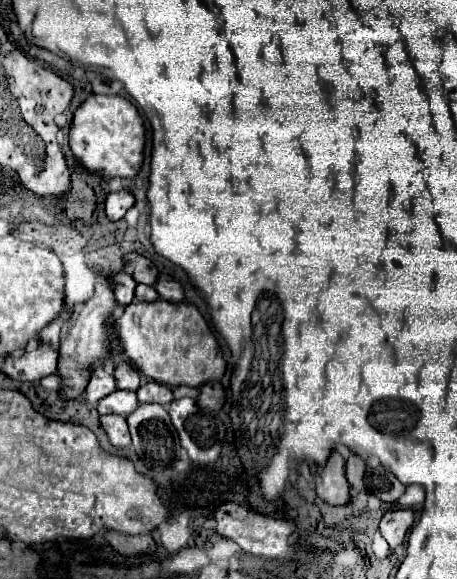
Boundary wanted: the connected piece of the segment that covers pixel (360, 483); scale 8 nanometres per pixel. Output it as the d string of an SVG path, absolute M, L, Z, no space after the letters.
M352 454L352 456L348 458L348 462L346 462L346 478L348 478L348 482L350 482L350 486L352 486L354 490L358 490L358 492L364 492L364 490L366 490L366 486L364 486L366 462L364 462L360 456Z

